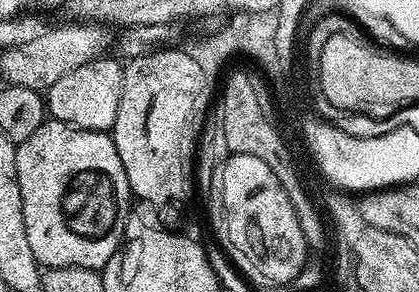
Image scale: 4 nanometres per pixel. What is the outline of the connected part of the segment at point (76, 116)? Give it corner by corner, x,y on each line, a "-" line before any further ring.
93,56
80,67
74,67
58,83
46,90
46,113
51,120
65,121
77,129
111,130
118,115
118,99
122,99
124,65
115,56

